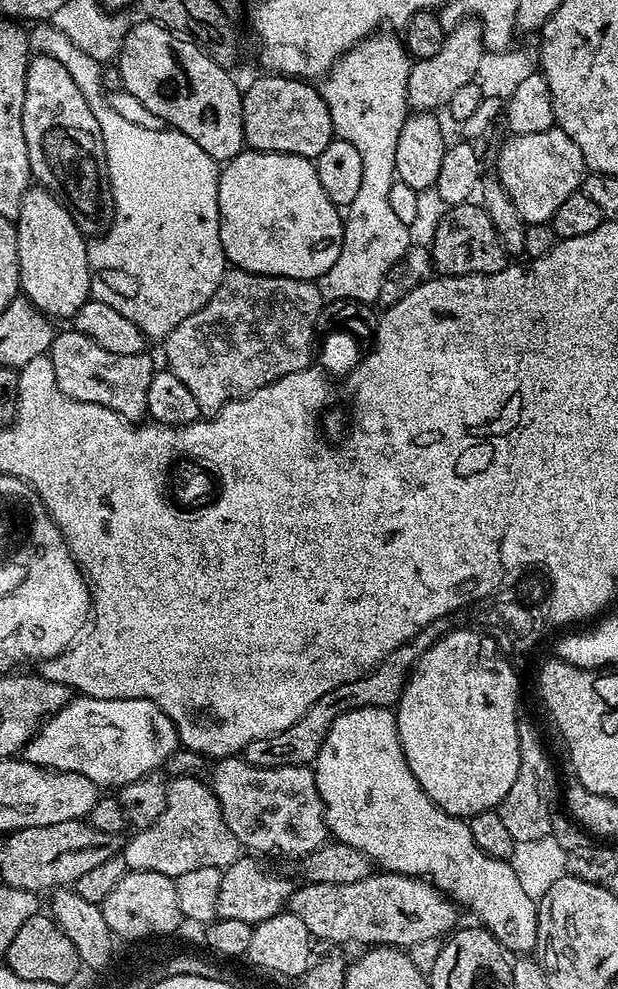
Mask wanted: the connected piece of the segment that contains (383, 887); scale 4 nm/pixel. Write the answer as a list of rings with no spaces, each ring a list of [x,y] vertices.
[[[380,870],[362,878],[362,882],[304,882],[301,885],[293,891],[286,908],[302,918],[306,930],[317,941],[328,941],[339,946],[364,944],[360,946],[395,946],[401,950],[411,950],[426,940],[439,941],[458,924],[457,905],[424,878],[399,876],[397,872]]]

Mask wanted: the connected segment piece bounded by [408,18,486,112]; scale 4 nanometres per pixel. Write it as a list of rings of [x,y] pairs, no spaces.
[[[465,18],[447,33],[442,48],[434,57],[416,60],[410,70],[408,79],[408,107],[417,112],[430,112],[443,109],[454,98],[454,93],[462,86],[473,83],[478,64],[482,61],[486,49],[480,21]]]

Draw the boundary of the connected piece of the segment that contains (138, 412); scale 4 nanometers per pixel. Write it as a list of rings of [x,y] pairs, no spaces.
[[[69,330],[57,331],[52,337],[50,349],[54,378],[62,390],[70,398],[78,402],[90,402],[98,406],[106,406],[119,416],[133,422],[140,422],[148,416],[146,406],[146,390],[150,390],[154,365],[148,354],[110,354],[86,334]]]

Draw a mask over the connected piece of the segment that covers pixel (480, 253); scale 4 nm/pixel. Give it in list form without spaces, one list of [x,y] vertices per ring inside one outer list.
[[[469,202],[453,204],[447,211],[432,232],[430,251],[435,271],[441,276],[491,276],[493,272],[502,271],[510,257],[484,207],[479,203]]]

